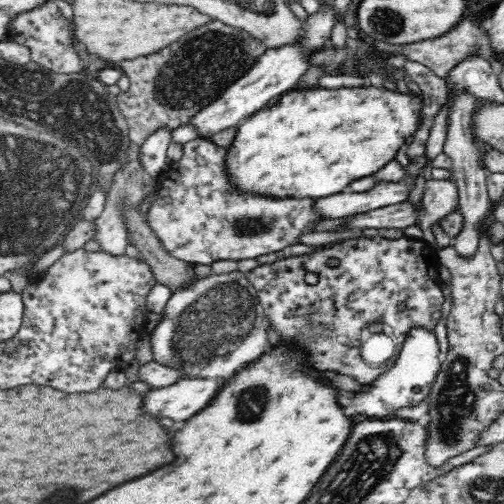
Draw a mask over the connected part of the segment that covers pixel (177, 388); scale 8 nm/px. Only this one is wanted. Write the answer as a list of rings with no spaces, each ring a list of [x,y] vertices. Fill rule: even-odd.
[[[186,378],[174,384],[150,390],[142,400],[142,410],[150,418],[170,418],[174,422],[182,422],[192,418],[198,410],[206,406],[206,402],[214,398],[224,379],[202,380]]]

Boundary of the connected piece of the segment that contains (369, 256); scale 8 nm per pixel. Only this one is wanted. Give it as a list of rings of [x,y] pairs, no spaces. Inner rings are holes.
[[[382,234],[374,239],[348,239],[342,243],[320,250],[317,254],[299,256],[279,260],[271,265],[258,266],[252,272],[246,273],[246,277],[256,287],[258,298],[266,313],[265,320],[269,318],[281,334],[281,340],[292,345],[298,345],[300,349],[306,349],[310,355],[312,367],[320,371],[332,371],[340,375],[348,375],[358,380],[360,384],[374,384],[384,372],[390,368],[370,368],[360,355],[360,342],[362,330],[368,324],[384,322],[388,326],[400,326],[400,328],[423,328],[434,334],[434,328],[438,326],[442,318],[442,302],[444,297],[440,287],[442,279],[438,276],[439,261],[437,252],[424,240],[384,239]],[[328,258],[338,258],[340,265],[337,269],[326,267]],[[317,272],[317,284],[306,283],[306,274]]]

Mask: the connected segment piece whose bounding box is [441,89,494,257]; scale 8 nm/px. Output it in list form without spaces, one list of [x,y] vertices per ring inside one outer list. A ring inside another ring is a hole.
[[[454,89],[451,92],[450,108],[448,108],[447,133],[441,152],[447,154],[453,162],[451,173],[454,184],[457,186],[460,211],[464,213],[464,228],[453,239],[454,253],[461,257],[474,254],[478,250],[480,238],[484,234],[486,222],[490,219],[491,210],[494,206],[488,195],[486,178],[489,172],[480,160],[480,147],[474,143],[474,135],[471,131],[471,118],[474,110],[478,108],[477,99],[474,95],[466,92],[466,89]]]

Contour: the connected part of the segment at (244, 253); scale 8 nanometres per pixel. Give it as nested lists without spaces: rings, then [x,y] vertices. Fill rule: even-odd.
[[[199,137],[182,145],[182,156],[174,164],[168,164],[158,178],[156,199],[147,210],[147,221],[170,255],[179,261],[210,265],[217,260],[248,260],[279,252],[297,244],[296,238],[307,232],[318,221],[313,211],[316,198],[284,198],[270,200],[251,194],[240,194],[231,188],[223,172],[225,147]]]

